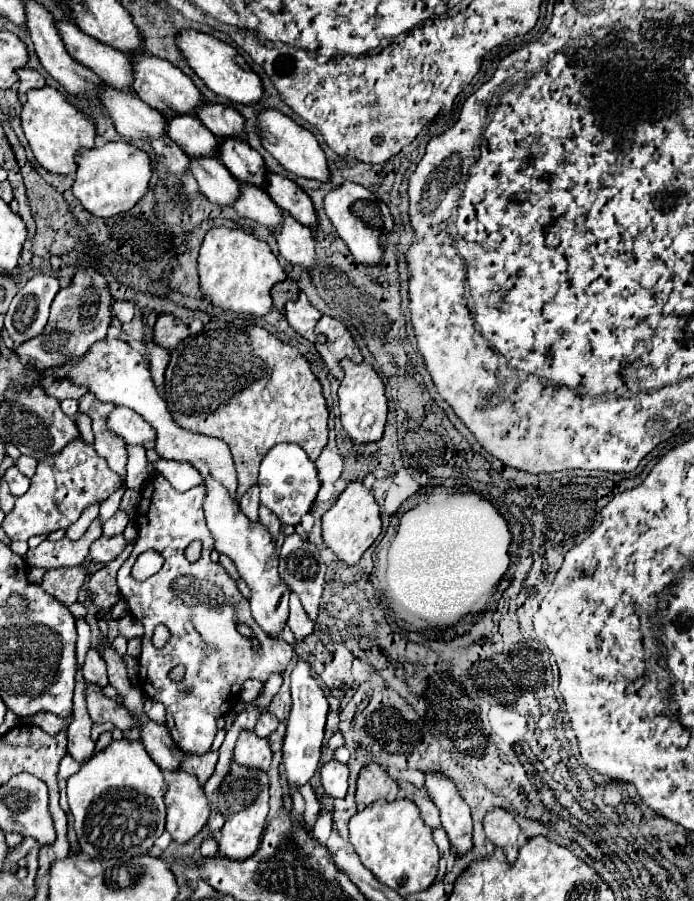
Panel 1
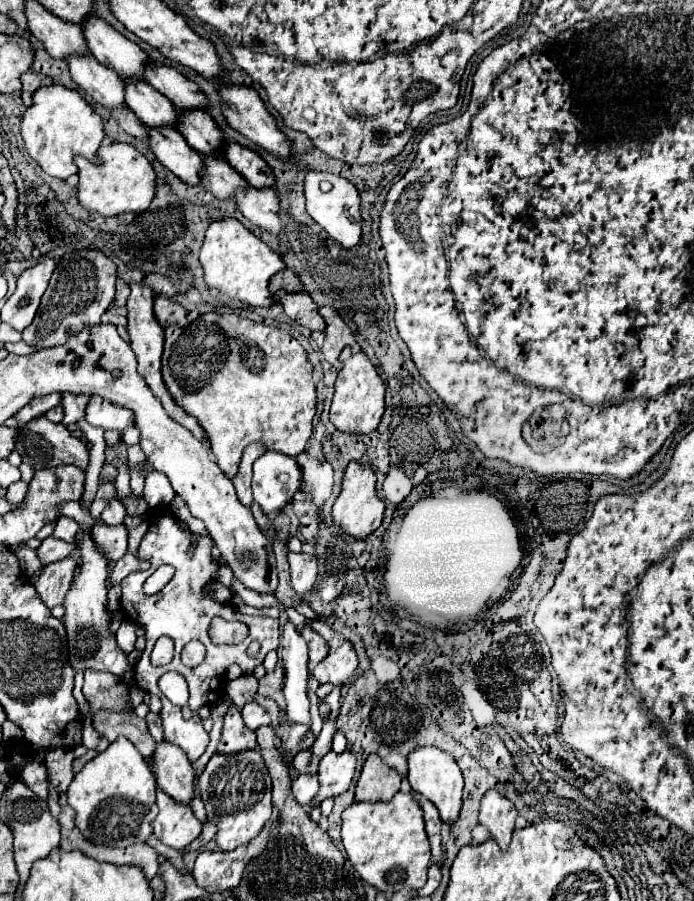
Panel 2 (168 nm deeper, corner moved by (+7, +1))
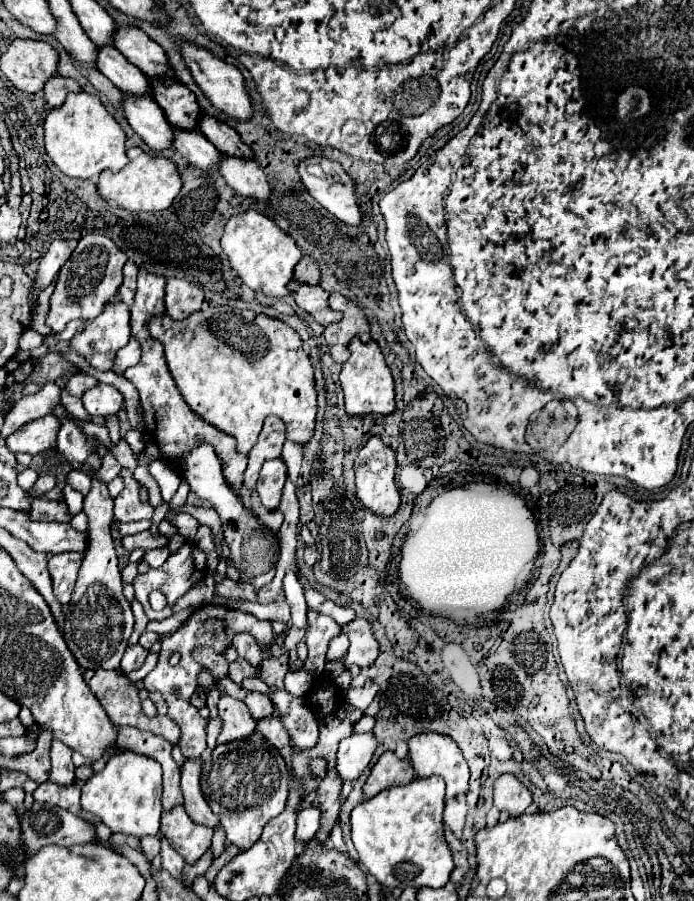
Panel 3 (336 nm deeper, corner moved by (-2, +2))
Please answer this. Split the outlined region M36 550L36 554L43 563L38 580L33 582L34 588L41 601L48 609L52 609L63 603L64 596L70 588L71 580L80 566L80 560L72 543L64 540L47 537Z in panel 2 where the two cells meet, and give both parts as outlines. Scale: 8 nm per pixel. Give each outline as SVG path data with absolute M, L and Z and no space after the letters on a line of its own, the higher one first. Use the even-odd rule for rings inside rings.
M54 536L47 537L41 542L42 544L36 550L36 554L38 554L40 562L43 565L55 563L55 561L60 561L68 557L68 555L76 553L74 544L65 543L64 540L60 540Z
M68 555L60 561L43 565L38 580L33 582L34 588L41 601L48 609L52 609L63 603L64 596L70 588L71 580L80 566L80 560L76 555Z

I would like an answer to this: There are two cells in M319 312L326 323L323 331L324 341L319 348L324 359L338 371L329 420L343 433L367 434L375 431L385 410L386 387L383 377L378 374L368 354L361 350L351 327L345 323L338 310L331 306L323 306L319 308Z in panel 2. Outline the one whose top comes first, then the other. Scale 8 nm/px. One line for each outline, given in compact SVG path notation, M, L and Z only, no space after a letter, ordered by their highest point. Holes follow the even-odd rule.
M323 306L319 308L319 312L326 323L323 331L324 341L319 346L320 351L322 351L324 359L339 372L342 369L342 362L339 361L342 350L348 346L353 352L359 352L361 348L354 338L351 327L345 323L337 309Z
M347 346L340 353L339 361L342 362L342 369L335 380L329 420L343 433L367 434L375 431L385 410L386 387L384 387L383 377L378 374L368 354L362 350L353 352L351 347Z

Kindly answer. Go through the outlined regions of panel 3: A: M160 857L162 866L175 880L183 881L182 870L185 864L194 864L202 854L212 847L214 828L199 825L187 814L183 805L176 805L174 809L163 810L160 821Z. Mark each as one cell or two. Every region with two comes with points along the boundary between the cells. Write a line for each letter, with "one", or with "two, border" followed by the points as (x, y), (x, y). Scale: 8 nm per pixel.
A: two, border (161, 836), (183, 858), (185, 863)

